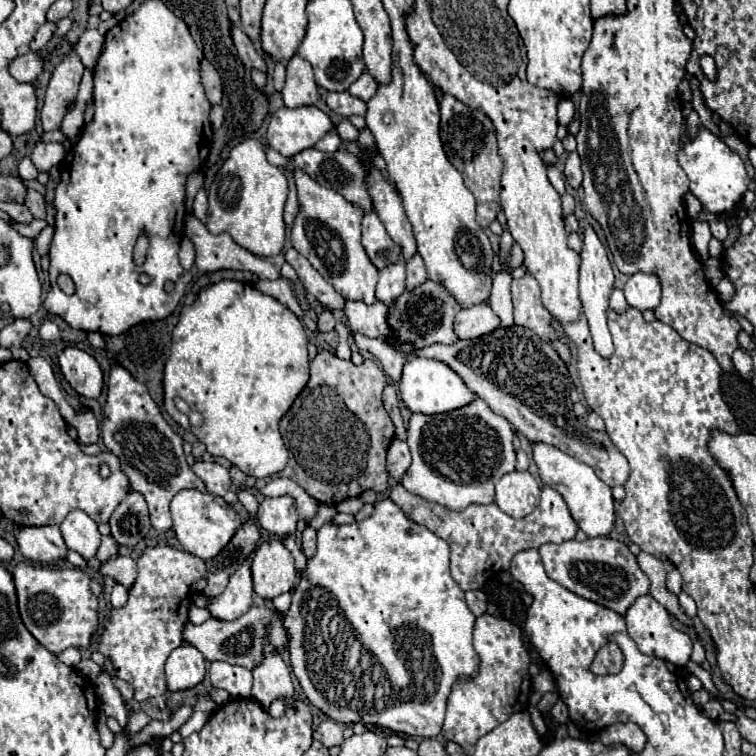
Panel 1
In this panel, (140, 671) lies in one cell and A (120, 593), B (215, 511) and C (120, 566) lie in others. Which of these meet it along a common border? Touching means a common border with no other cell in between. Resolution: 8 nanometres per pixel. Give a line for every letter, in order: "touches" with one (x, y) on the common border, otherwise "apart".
A: touches (124, 603)
B: touches (195, 555)
C: touches (135, 576)

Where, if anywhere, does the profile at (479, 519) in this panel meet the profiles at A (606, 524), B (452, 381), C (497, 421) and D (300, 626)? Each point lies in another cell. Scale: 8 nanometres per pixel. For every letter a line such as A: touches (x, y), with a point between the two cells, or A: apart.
A: touches (563, 501)
B: apart
C: touches (439, 503)
D: touches (433, 533)

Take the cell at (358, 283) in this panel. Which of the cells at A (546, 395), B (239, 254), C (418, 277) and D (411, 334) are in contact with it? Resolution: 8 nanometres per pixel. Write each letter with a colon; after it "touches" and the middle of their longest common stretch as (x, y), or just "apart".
A: touches (361, 300)
B: apart
C: apart
D: apart

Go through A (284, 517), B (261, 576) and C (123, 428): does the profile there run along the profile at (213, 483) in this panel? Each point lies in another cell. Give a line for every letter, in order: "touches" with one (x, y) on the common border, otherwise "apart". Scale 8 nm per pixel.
A: apart
B: apart
C: touches (199, 477)

